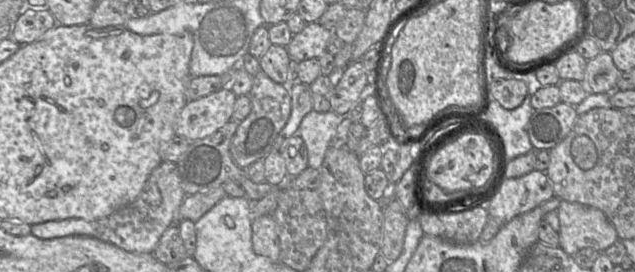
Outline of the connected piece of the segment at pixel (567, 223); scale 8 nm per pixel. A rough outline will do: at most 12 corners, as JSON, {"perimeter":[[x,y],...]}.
{"perimeter":[[561,200],[559,247],[605,251],[617,232],[599,209]]}

